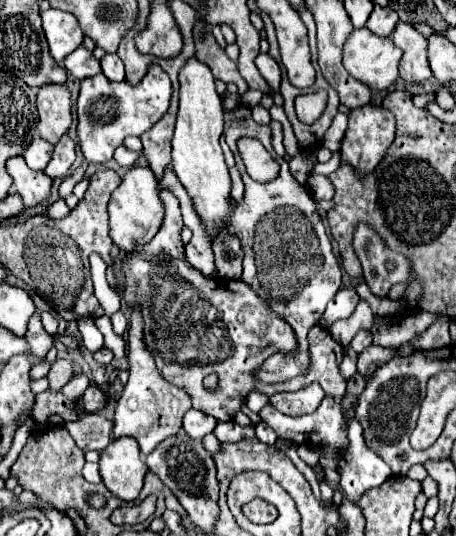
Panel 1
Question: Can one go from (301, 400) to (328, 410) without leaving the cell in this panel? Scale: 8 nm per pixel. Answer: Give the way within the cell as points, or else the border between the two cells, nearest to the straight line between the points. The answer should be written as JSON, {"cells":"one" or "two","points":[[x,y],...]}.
{"cells":"two","points":[[271,403],[273,408],[276,408],[283,414],[292,417],[304,416],[312,414],[319,407],[324,395]]}

